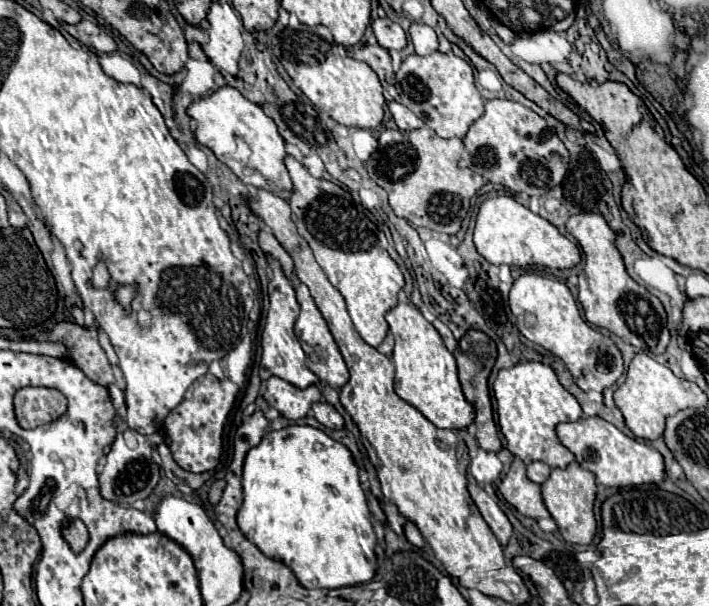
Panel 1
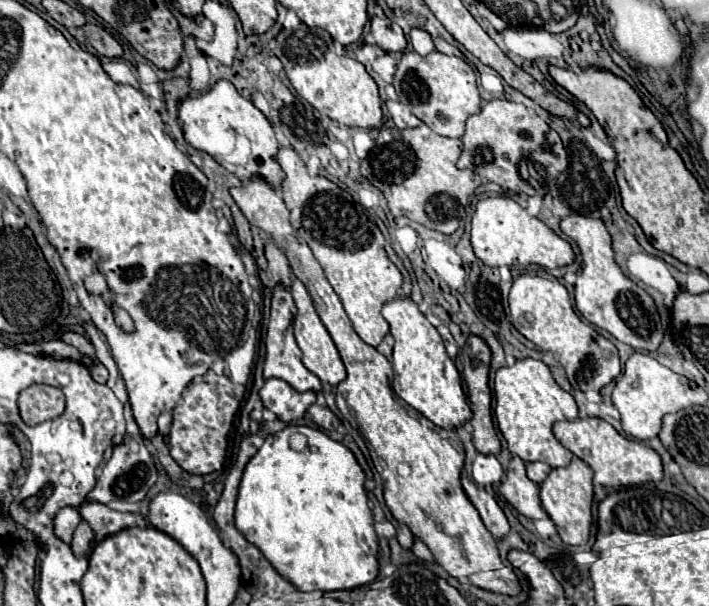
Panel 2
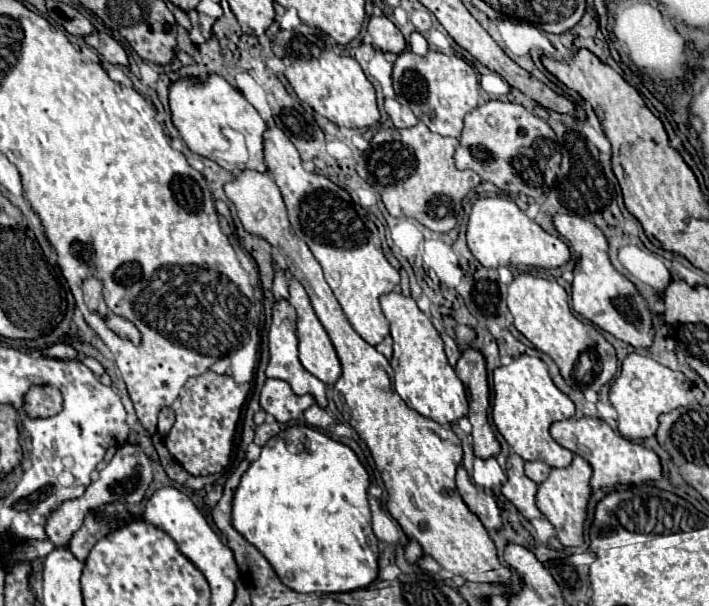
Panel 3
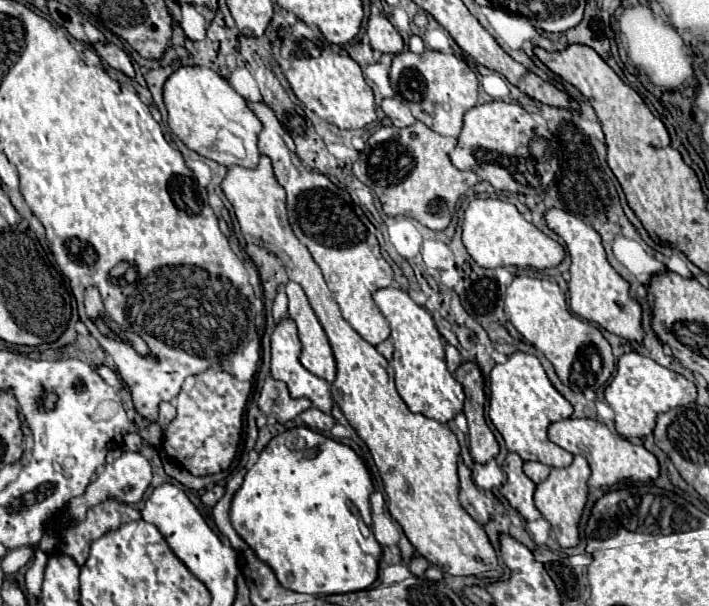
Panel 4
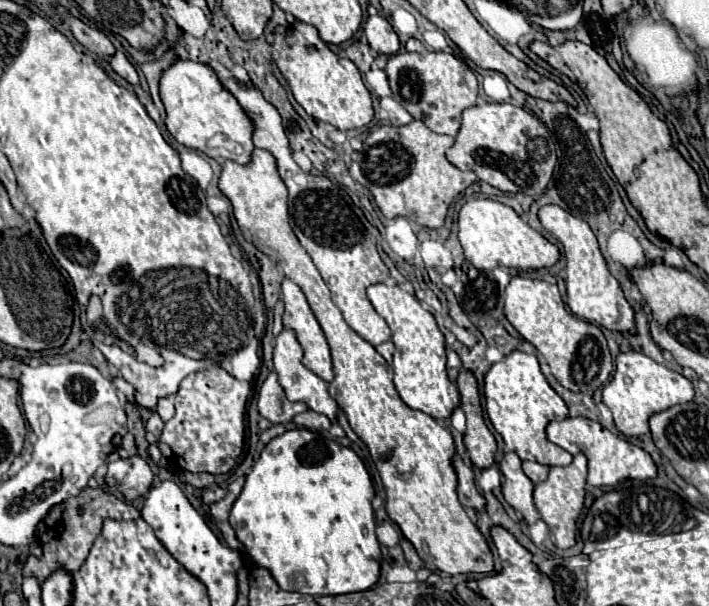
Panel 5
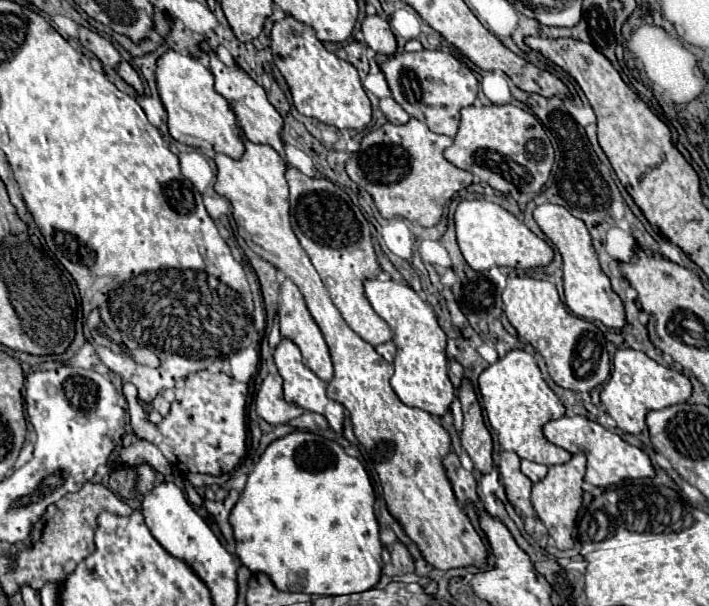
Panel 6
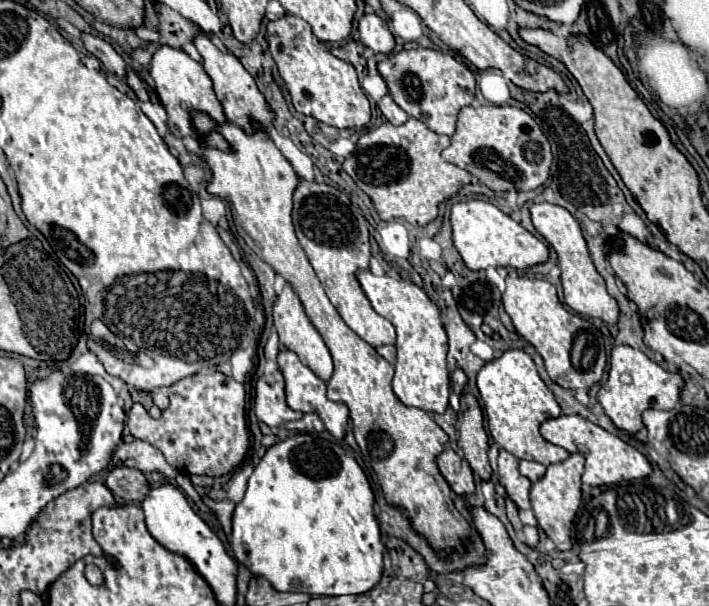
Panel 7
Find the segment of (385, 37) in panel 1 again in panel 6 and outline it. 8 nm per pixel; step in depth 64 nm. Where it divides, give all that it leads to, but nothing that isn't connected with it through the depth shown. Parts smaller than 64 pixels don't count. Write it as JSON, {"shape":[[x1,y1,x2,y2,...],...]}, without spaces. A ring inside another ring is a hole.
{"shape":[[366,16,362,20,362,34,364,42,378,54,394,54,396,52,396,38,390,30,390,24,380,16]]}

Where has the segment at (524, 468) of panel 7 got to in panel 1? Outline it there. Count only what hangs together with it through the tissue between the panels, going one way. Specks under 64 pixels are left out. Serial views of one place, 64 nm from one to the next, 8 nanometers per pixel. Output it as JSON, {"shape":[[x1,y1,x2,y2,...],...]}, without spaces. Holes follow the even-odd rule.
{"shape":[[532,462,532,464,528,464,528,478,536,484,542,484,550,476,550,470,552,468,544,462]]}

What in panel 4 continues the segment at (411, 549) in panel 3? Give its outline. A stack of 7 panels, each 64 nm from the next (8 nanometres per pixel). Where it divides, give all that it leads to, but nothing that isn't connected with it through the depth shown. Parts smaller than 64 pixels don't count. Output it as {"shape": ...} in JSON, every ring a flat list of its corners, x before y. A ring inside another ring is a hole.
{"shape":[[417,553,416,556,412,558,409,564,411,572,415,576,418,576,418,578,422,578,424,576,428,566,429,566,428,561]]}

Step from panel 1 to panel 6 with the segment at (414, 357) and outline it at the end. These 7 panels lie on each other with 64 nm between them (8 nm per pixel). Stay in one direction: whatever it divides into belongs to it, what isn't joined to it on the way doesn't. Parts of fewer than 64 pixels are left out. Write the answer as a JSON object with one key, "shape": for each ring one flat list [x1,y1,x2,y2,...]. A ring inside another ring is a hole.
{"shape":[[368,278,364,280,364,290,376,314,384,318,394,332,394,344,398,352,394,358,396,372,390,378,392,390,406,406,420,408,432,416,444,416,454,400,454,386,448,378,446,334,440,328,434,310,408,284]]}

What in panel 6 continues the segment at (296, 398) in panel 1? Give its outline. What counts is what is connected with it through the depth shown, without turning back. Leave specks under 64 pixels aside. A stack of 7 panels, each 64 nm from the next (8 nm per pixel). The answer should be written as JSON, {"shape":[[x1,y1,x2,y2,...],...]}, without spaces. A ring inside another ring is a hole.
{"shape":[[272,372,264,378,258,396,256,396,256,412,260,418,264,418,270,426,286,424,292,418,298,418,304,410,300,406,290,406,282,396,282,384,280,374]]}

